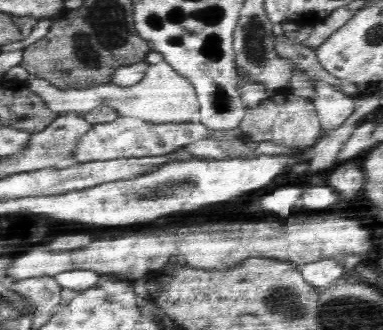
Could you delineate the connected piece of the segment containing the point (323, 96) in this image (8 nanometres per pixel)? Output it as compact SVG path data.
M325 82L314 83L315 95L310 97L323 129L333 129L345 123L345 119L355 109L355 97L336 91L333 85Z

